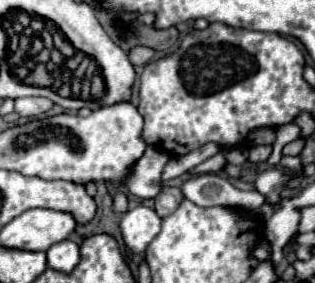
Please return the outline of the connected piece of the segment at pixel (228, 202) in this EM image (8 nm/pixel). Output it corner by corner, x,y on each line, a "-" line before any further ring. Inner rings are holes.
199,174
191,176
183,186
183,194
187,200
195,202
197,206
229,206
237,210
251,212
265,202
265,196
257,190
243,192
237,190
227,178
219,174

